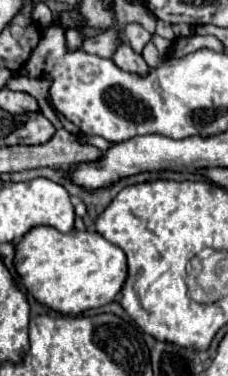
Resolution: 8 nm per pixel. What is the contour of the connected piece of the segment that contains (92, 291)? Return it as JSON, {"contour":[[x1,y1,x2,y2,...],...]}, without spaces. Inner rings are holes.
{"contour":[[40,225,18,243,16,271,38,303,60,313,80,315,116,299,128,277,128,261,124,251,100,237,100,233,76,229,60,233,54,227]]}

